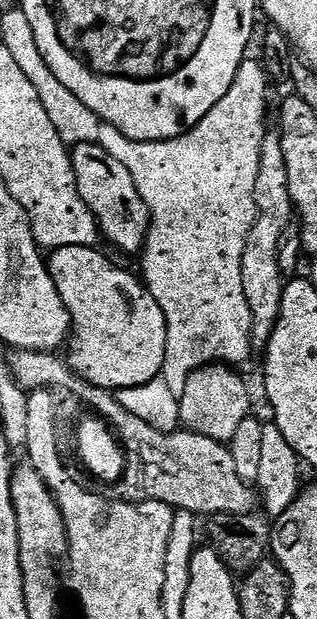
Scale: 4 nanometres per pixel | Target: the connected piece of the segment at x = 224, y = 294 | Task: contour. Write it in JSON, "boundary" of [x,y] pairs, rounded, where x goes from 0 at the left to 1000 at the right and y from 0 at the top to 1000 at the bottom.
{"boundary":[[[779,94],[763,99],[732,139],[719,139],[719,152],[707,152],[707,158],[694,158],[694,165],[681,171],[669,171],[669,178],[656,178],[656,184],[615,207],[603,207],[599,212],[584,213],[574,220],[558,220],[539,226],[442,229],[438,226],[404,223],[379,210],[366,210],[366,204],[331,197],[315,204],[315,223],[306,231],[328,242],[341,242],[341,249],[353,249],[353,255],[366,255],[366,262],[382,262],[401,271],[404,281],[416,281],[416,294],[429,294],[429,307],[442,307],[442,320],[454,320],[454,326],[473,341],[473,375],[461,381],[454,412],[445,415],[445,418],[451,417],[451,441],[445,439],[445,444],[454,447],[454,457],[470,465],[479,481],[492,481],[492,488],[505,488],[505,501],[517,501],[530,546],[521,553],[517,591],[511,593],[508,609],[524,614],[546,638],[558,643],[577,640],[593,611],[618,598],[647,591],[647,588],[713,586],[729,591],[763,591],[751,588],[770,586],[785,578],[795,565],[801,565],[801,522],[782,496],[782,481],[770,481],[763,425],[770,423],[770,397],[782,391],[782,378],[795,378],[795,365],[814,351],[808,281],[820,281],[820,249],[845,212],[845,202],[839,202],[839,166],[852,162],[852,142],[858,144],[858,136],[845,128],[845,118],[823,95],[801,94],[798,97],[798,94]]]}

